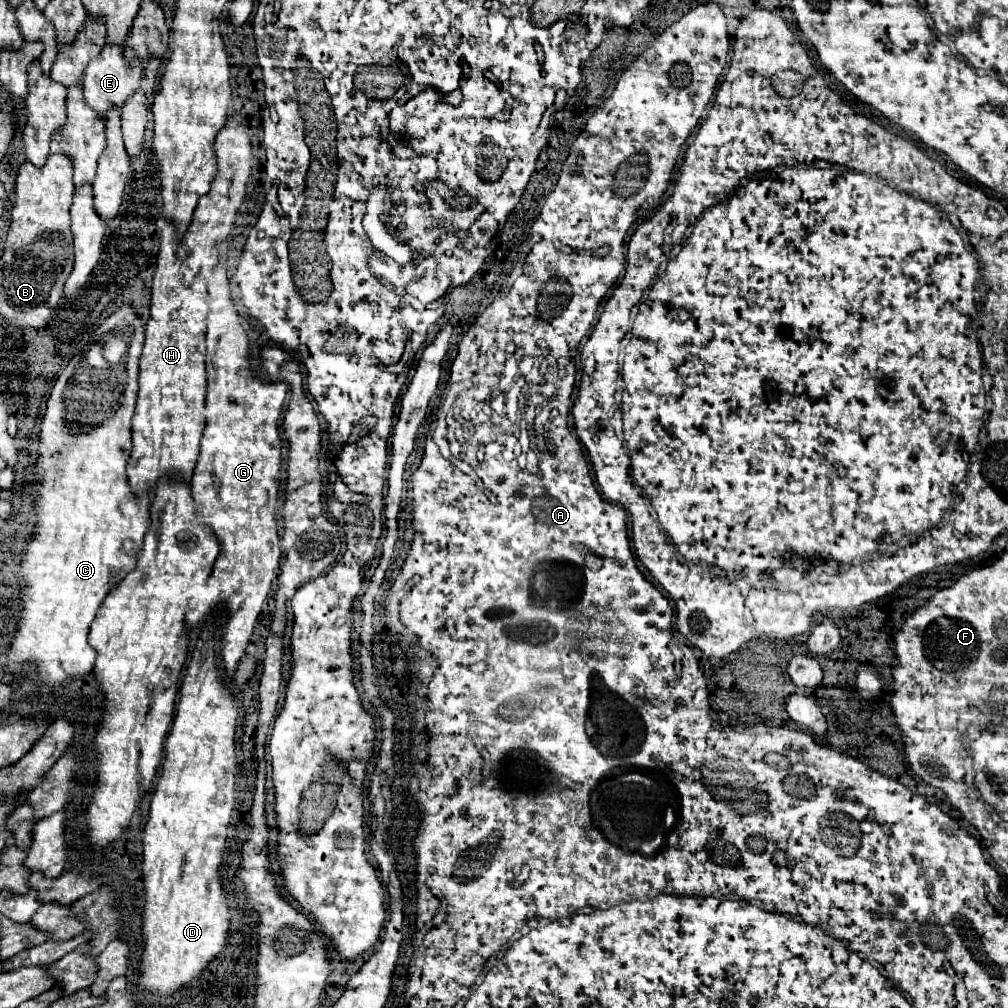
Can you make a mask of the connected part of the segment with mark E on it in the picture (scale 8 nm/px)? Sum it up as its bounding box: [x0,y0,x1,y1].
[83,46,141,116]

